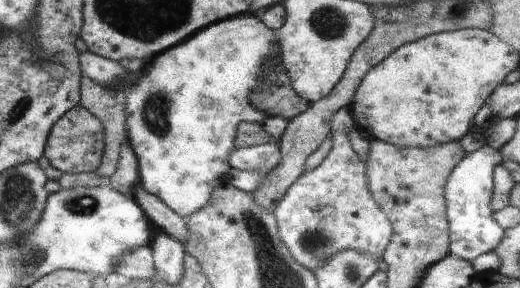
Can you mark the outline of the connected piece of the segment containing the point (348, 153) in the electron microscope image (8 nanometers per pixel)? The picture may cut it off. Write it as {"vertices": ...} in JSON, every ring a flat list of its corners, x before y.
{"vertices":[[342,107,338,112,335,112,331,120,330,137,333,140,333,147,330,152,316,168,303,172,301,177,286,191,284,198,273,212,282,242,288,247,294,260,312,272,318,266,323,265,324,259,337,255,337,252,346,249,356,249,372,255,373,259,380,260,386,245,392,238,392,223,370,192,367,164,362,162,351,145,349,133,352,129,358,130,355,128,356,126,357,122,354,120,350,107]]}

